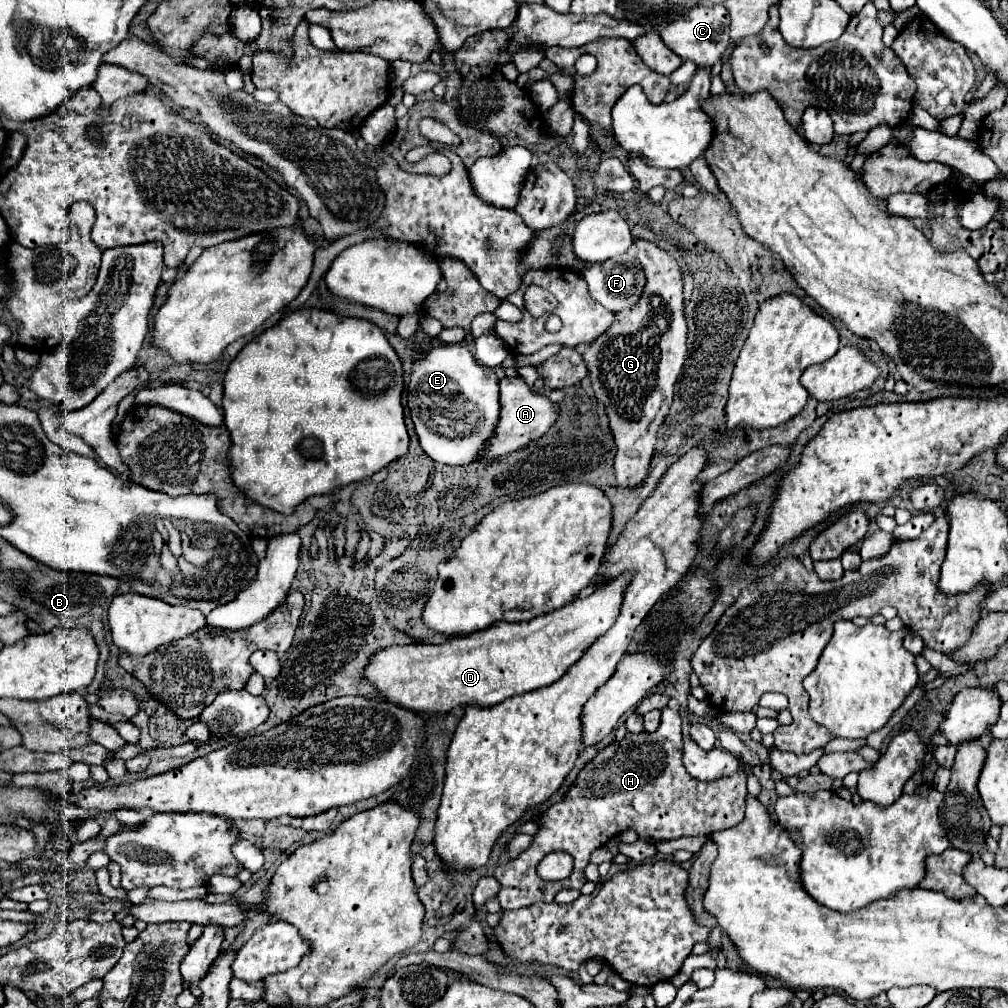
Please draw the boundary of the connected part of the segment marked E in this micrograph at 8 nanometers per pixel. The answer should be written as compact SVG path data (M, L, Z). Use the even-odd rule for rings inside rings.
M434 346L424 354L424 358L414 362L412 378L408 384L408 408L416 426L416 434L420 438L420 446L432 460L450 466L472 464L476 460L484 460L484 450L490 438L494 438L494 428L500 420L498 378L492 368L480 366L466 346Z

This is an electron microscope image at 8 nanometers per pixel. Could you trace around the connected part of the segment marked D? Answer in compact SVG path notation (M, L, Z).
M622 572L600 584L584 600L578 598L560 610L526 622L498 622L468 636L448 638L442 644L382 648L370 656L364 668L364 680L376 688L380 700L420 714L450 714L466 706L496 706L510 696L560 680L614 626L630 580L632 572Z

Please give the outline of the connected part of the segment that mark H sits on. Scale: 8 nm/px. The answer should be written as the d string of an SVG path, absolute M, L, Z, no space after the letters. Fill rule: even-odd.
M672 708L662 710L662 722L654 734L640 734L640 746L626 746L616 748L616 742L610 744L606 750L602 750L592 762L584 766L584 770L574 780L570 792L558 802L552 804L544 816L540 818L540 832L534 836L534 842L528 850L524 850L516 860L508 862L506 866L496 868L494 876L502 884L498 892L498 900L504 910L518 910L524 906L532 906L536 902L552 902L554 896L564 888L580 890L586 882L584 868L590 862L590 854L604 846L612 836L618 836L626 828L634 828L640 836L640 840L646 842L660 842L660 840L672 840L682 836L710 836L716 830L724 830L730 826L736 826L744 818L744 800L746 800L746 774L738 776L726 776L722 780L714 782L700 782L692 778L684 764L682 764L682 718ZM548 852L568 852L574 858L574 870L568 878L558 882L546 882L536 874L538 862Z

